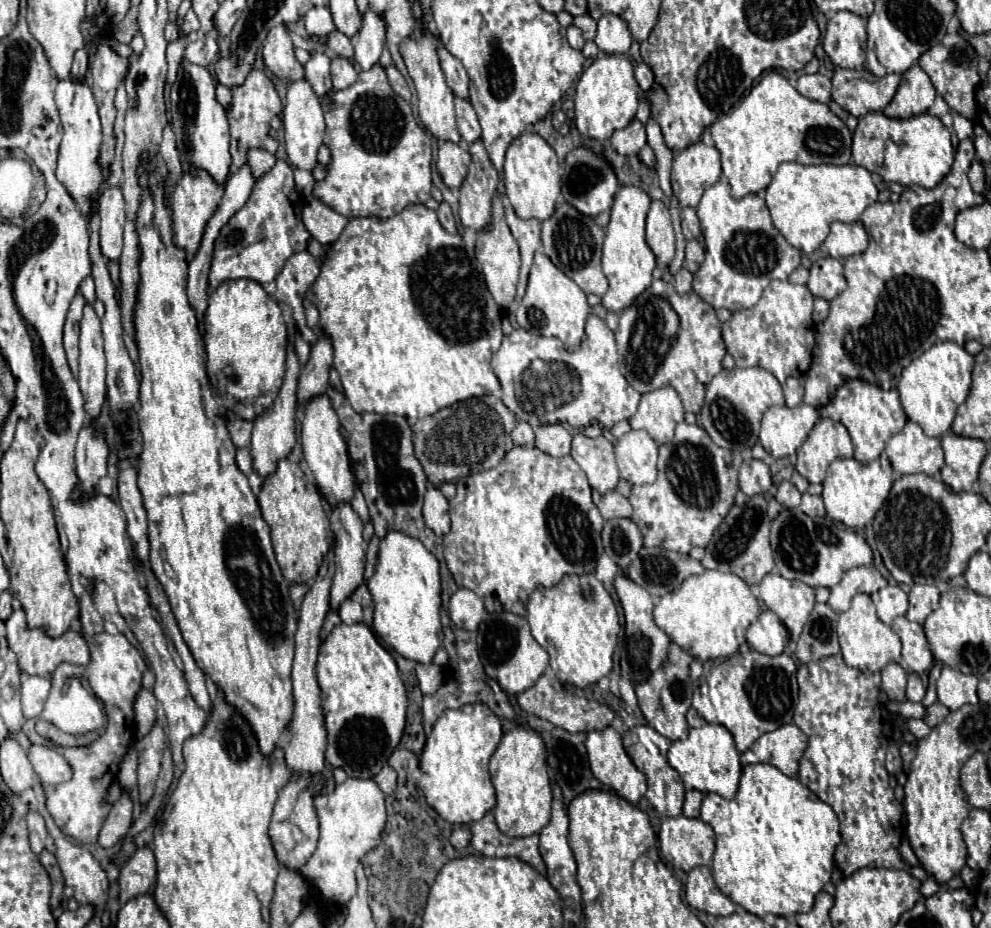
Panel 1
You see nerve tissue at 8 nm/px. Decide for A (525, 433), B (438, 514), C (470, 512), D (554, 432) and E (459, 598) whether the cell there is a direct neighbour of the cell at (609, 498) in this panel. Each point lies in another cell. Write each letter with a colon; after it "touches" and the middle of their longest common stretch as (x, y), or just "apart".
A: apart
B: apart
C: touches (600, 512)
D: apart
E: apart

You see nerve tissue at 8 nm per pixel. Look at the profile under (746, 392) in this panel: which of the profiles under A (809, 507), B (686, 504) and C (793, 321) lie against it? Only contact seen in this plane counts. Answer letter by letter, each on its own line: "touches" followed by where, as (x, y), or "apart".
A: apart
B: touches (710, 437)
C: touches (761, 368)

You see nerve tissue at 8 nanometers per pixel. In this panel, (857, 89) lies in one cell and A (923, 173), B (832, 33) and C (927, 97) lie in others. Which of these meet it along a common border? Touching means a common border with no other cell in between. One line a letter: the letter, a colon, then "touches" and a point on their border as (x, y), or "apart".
A: touches (870, 112)
B: touches (850, 68)
C: touches (894, 94)

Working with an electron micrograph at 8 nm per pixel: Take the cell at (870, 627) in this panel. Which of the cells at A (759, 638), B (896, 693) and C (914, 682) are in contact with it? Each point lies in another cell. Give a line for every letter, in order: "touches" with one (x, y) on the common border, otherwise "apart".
A: apart
B: touches (887, 664)
C: apart

